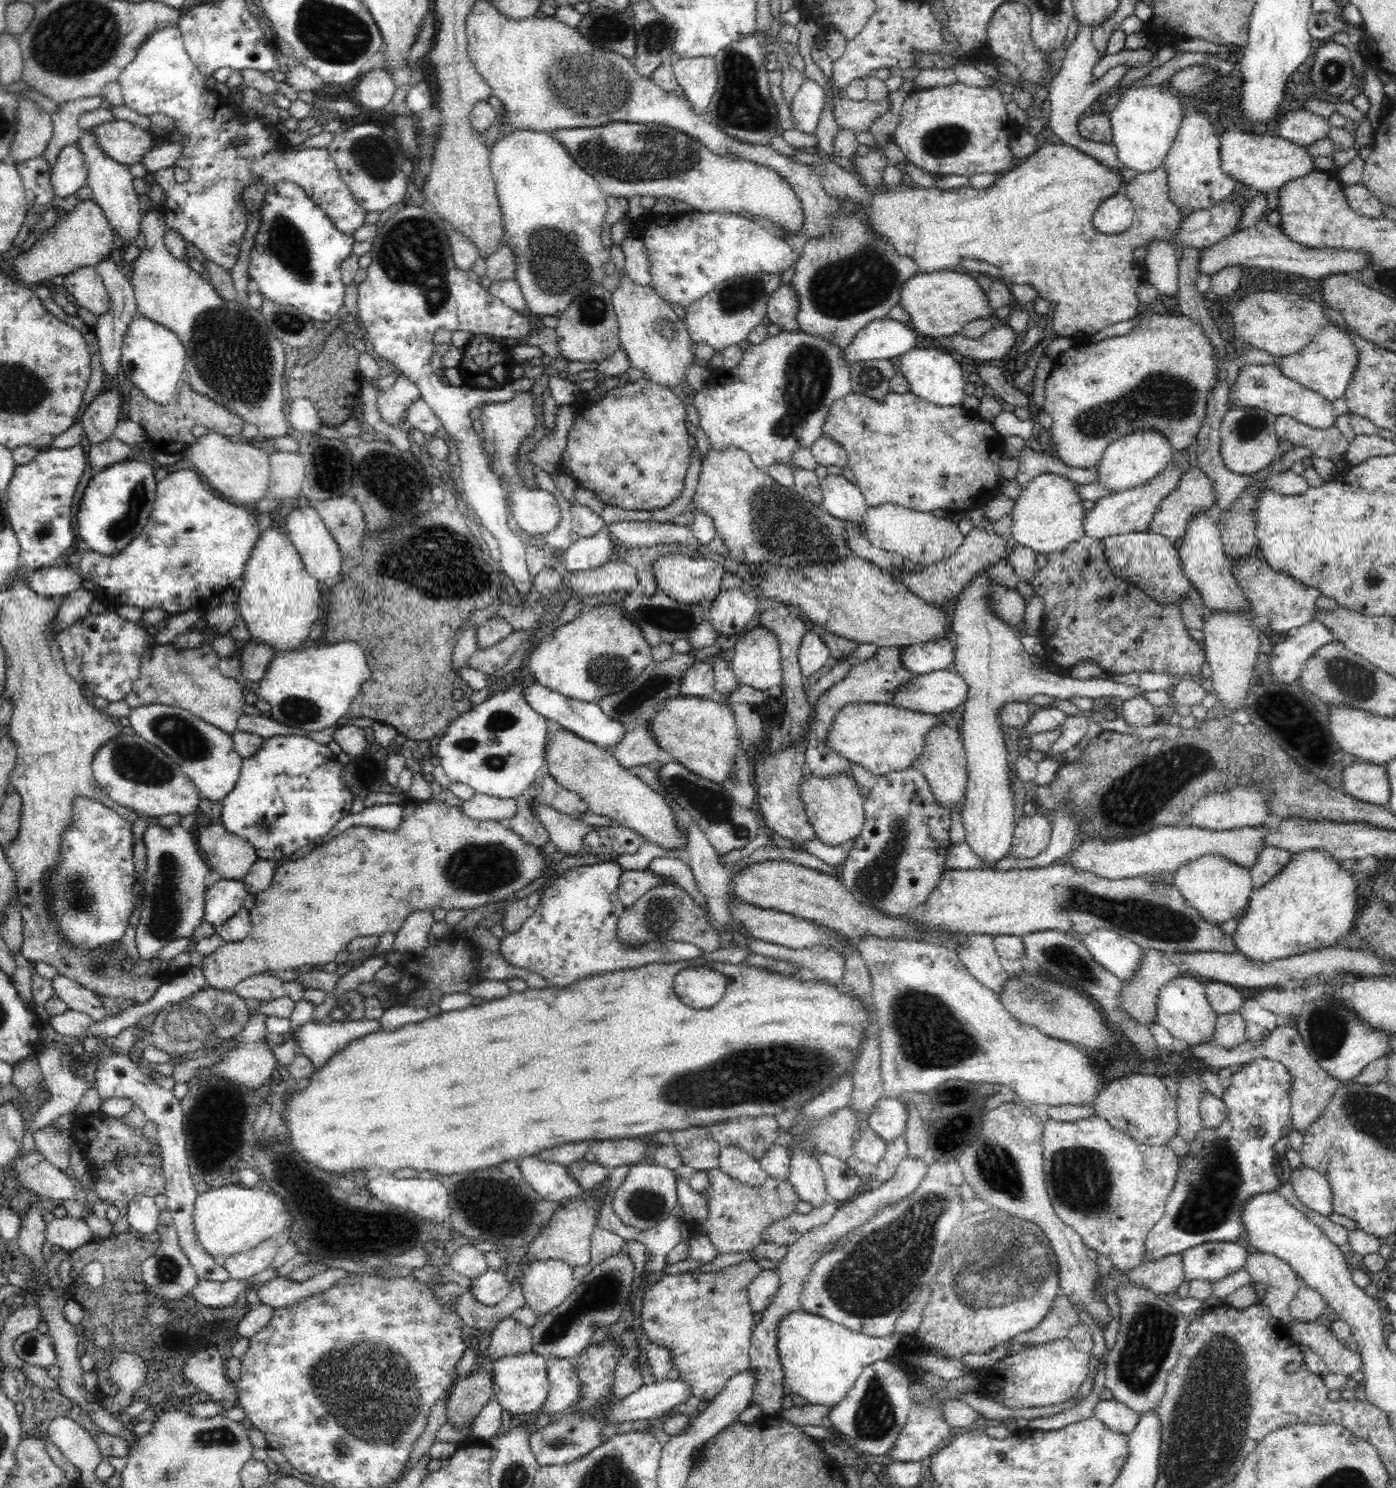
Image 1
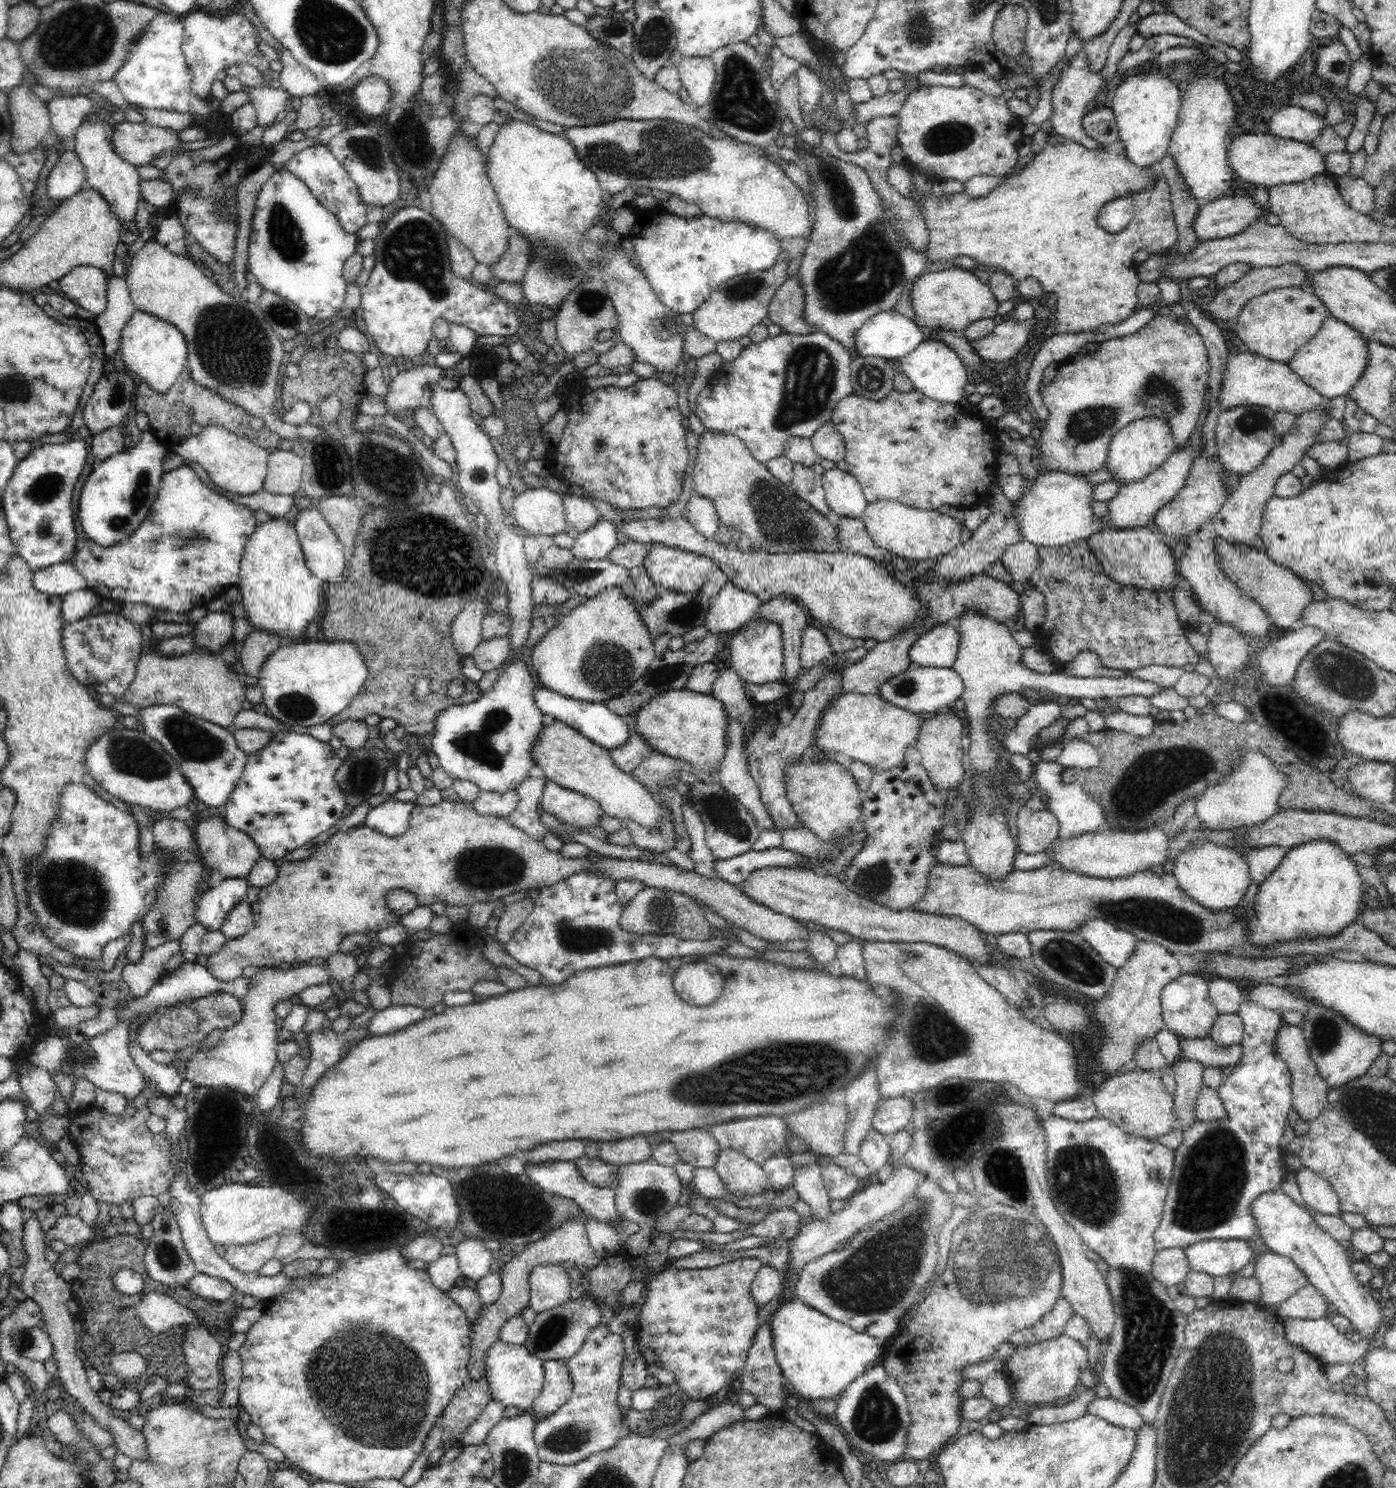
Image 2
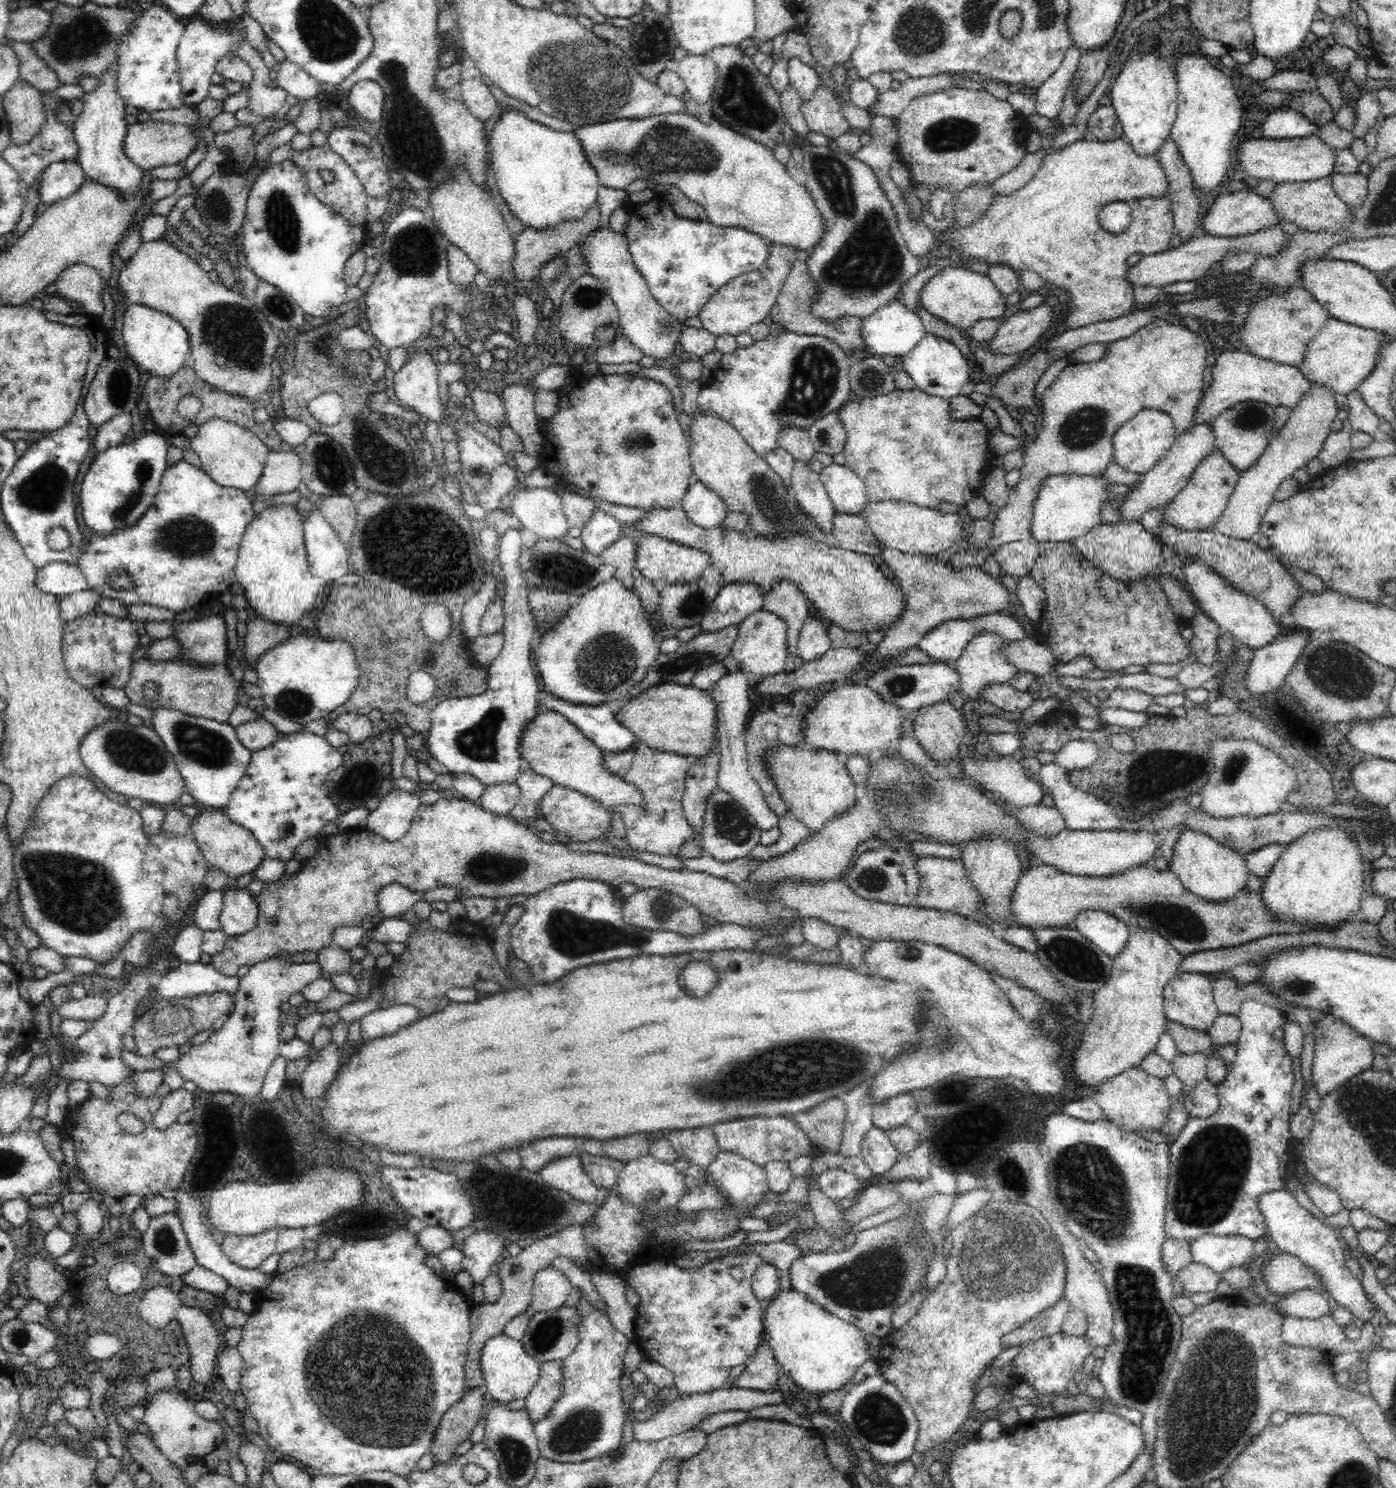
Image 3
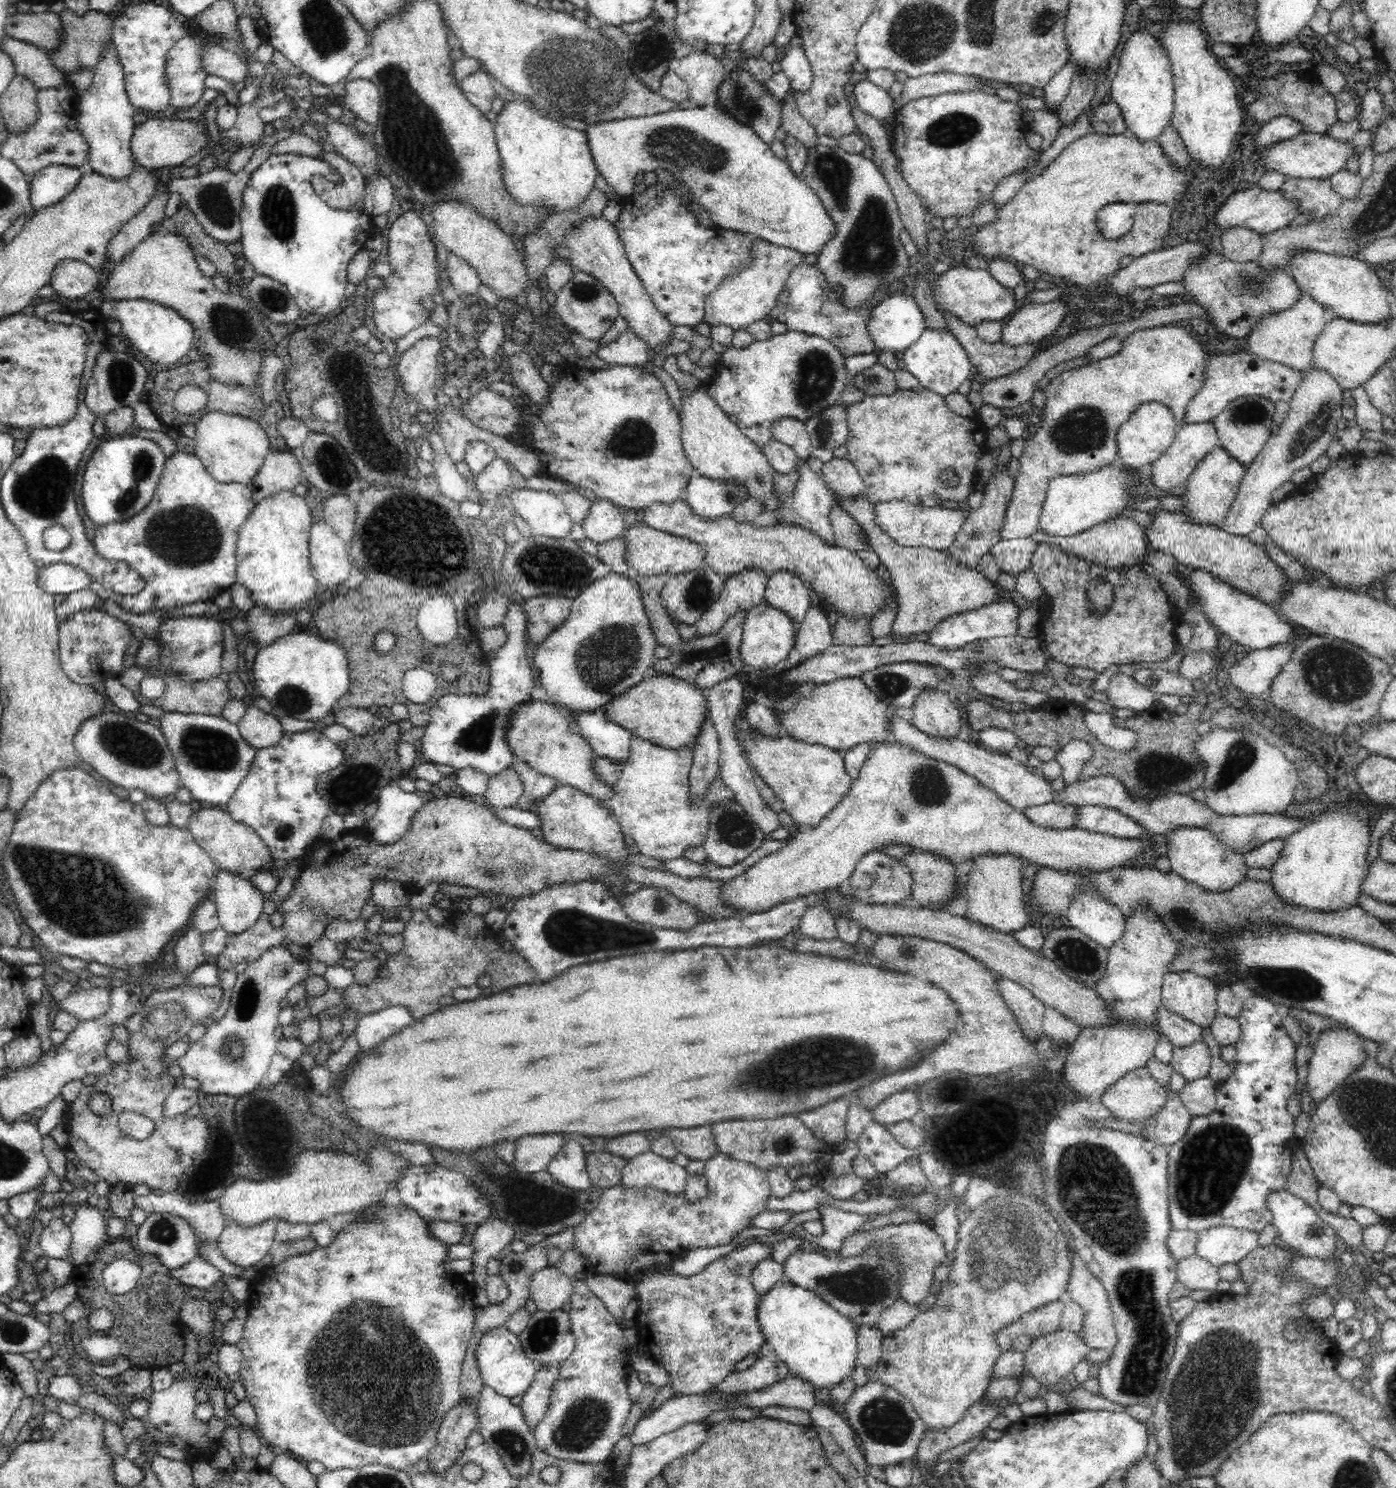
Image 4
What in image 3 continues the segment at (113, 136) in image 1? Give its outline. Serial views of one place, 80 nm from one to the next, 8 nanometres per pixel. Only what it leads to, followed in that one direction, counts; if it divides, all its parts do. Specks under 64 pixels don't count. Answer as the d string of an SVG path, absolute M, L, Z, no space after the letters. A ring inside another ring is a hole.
M131 120L126 124L126 136L122 142L122 149L124 149L124 155L142 170L148 171L161 165L176 165L179 161L186 159L196 148L197 142L192 133L193 130L194 128L166 124L166 122L160 124L153 121L136 123Z

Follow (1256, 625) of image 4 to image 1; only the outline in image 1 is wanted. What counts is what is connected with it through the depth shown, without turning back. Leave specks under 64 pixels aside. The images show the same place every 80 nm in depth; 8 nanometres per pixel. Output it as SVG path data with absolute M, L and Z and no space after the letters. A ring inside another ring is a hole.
M1207 510L1191 515L1187 521L1186 533L1182 536L1181 543L1179 556L1186 577L1194 586L1194 589L1200 593L1204 604L1211 611L1227 610L1228 612L1234 612L1238 608L1247 608L1247 612L1254 613L1232 575L1229 560L1225 556L1224 542L1222 541L1222 533L1220 533L1218 522L1208 516Z

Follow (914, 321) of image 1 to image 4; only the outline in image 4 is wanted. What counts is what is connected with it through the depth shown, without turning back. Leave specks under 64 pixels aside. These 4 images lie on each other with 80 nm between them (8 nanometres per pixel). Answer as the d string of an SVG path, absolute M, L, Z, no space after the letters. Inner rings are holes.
M952 264L929 286L932 303L941 314L955 316L961 323L972 328L986 320L1002 321L1006 316L1014 314L1014 293L1004 289L992 278L988 269L970 269L964 264Z

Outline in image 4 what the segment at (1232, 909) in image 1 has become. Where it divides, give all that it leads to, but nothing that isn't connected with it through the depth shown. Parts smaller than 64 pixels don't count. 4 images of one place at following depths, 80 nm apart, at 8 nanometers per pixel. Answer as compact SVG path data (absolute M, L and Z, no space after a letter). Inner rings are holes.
M1178 827L1165 833L1165 839L1171 872L1206 892L1221 893L1233 889L1247 878L1246 871L1249 868L1245 865L1244 854L1224 849L1208 829Z

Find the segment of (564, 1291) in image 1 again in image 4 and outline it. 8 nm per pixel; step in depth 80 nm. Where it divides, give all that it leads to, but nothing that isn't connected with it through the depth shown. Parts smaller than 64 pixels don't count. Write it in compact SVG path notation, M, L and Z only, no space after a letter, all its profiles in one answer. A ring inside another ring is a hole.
M546 1267L532 1276L531 1299L536 1310L550 1312L562 1308L570 1300L573 1292L573 1280L556 1267Z

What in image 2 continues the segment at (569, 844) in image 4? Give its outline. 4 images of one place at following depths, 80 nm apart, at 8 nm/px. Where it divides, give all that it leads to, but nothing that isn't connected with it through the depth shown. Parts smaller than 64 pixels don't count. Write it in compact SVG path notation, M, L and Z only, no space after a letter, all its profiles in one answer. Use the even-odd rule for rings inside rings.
M553 781L544 784L540 804L546 812L552 812L566 824L572 826L596 826L602 818L600 805L579 792L564 788Z

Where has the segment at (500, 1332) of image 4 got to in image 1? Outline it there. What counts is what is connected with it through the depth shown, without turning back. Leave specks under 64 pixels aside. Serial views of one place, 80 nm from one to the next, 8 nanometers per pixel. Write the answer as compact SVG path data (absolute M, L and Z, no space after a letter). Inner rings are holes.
M530 1352L523 1355L506 1355L491 1363L493 1394L502 1410L511 1415L530 1414L541 1410L549 1396L550 1388L545 1359L541 1354Z

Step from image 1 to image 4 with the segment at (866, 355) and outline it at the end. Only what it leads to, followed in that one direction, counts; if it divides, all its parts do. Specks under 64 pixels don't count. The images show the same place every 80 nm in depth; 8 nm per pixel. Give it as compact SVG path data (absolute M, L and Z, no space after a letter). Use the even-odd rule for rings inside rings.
M913 295L886 296L871 311L868 335L880 352L904 352L926 329Z

